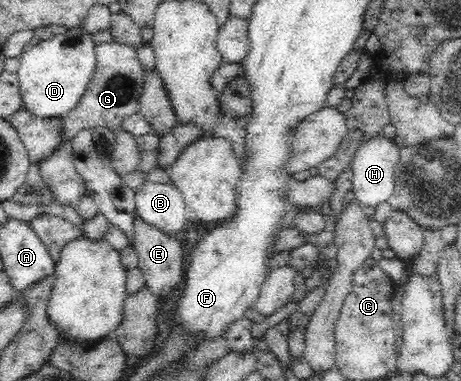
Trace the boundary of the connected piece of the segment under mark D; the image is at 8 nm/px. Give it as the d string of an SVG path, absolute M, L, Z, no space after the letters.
M81 23L66 28L63 33L39 40L37 44L32 45L31 49L20 53L21 64L16 74L19 76L19 82L21 82L23 108L41 117L63 117L77 107L85 94L93 73L95 73L95 67L97 67L95 47L98 43L95 42L93 35L94 33L89 32Z

